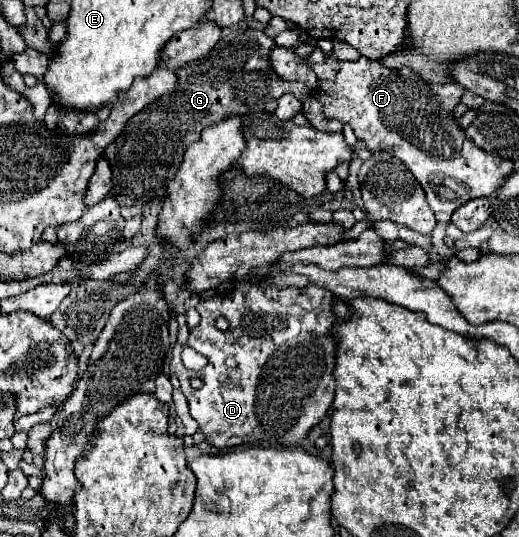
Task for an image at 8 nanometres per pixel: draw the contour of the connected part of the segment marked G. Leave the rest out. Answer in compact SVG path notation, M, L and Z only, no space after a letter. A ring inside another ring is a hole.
M236 30L222 38L208 56L176 70L178 84L168 96L150 102L142 112L128 120L124 132L104 150L112 166L112 190L118 204L148 204L156 190L166 190L182 164L182 156L192 142L200 140L204 128L222 120L262 110L272 98L290 92L298 100L308 98L308 88L300 82L280 80L268 64L268 52L276 42L260 30Z

